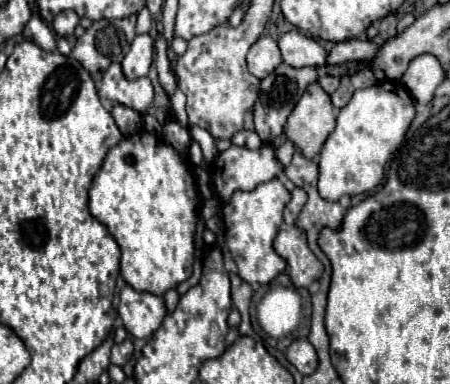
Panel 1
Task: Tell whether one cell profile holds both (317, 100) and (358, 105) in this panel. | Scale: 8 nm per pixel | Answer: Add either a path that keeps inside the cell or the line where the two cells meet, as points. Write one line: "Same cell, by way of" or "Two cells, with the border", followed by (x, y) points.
Two cells, with the border (317, 158), (325, 140), (335, 129), (337, 110)

